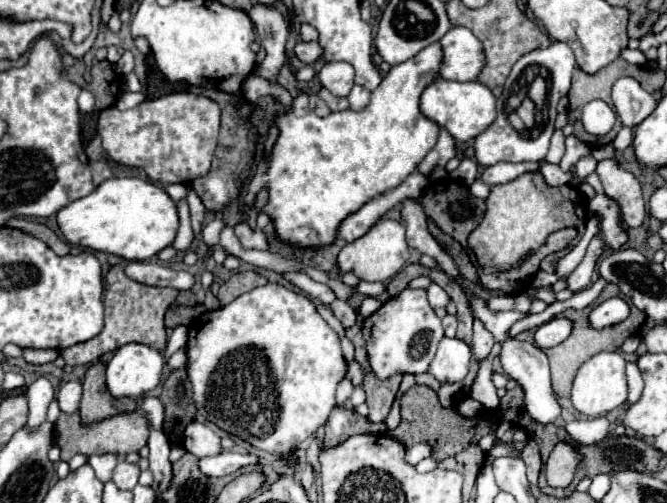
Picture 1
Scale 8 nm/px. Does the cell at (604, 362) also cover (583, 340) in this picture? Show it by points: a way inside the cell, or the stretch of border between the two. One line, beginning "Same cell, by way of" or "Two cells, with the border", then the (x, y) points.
Two cells, with the border (570, 398), (574, 378), (585, 361), (588, 361), (593, 355), (598, 355), (602, 352), (620, 350)

